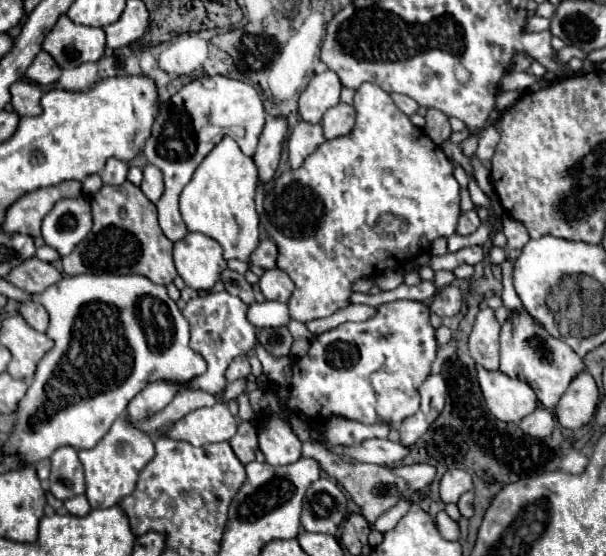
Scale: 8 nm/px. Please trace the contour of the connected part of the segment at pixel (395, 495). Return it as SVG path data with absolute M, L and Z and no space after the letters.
M309 440L303 444L302 456L315 458L319 466L333 476L353 498L353 502L361 508L361 514L367 518L369 524L373 524L383 512L387 512L391 506L395 506L403 496L413 496L425 486L429 486L435 478L435 468L429 464L411 464L411 466L377 466L377 464L363 464L363 462L351 462L339 454L333 454L327 450L327 445L323 442L313 442Z

